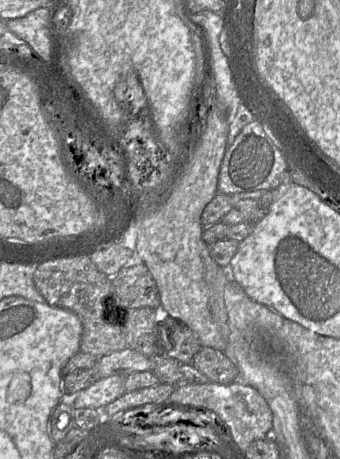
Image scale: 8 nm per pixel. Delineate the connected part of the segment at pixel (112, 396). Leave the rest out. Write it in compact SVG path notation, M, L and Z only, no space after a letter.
M111 375L97 380L79 392L73 407L104 408L126 392L125 378L126 376Z

